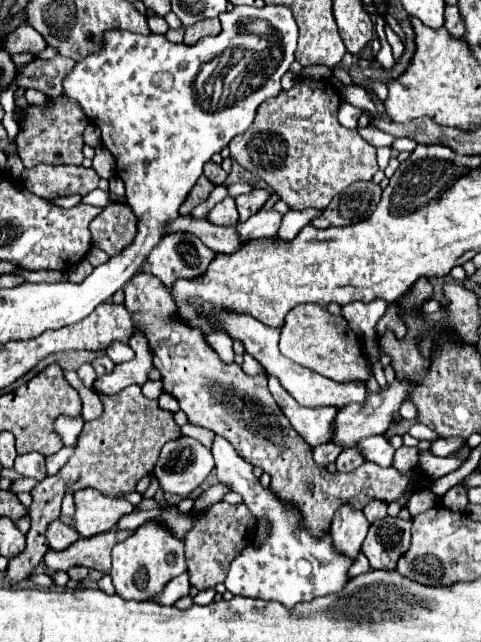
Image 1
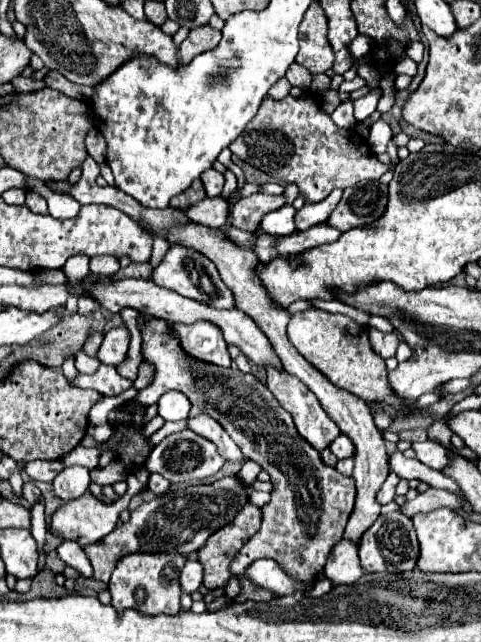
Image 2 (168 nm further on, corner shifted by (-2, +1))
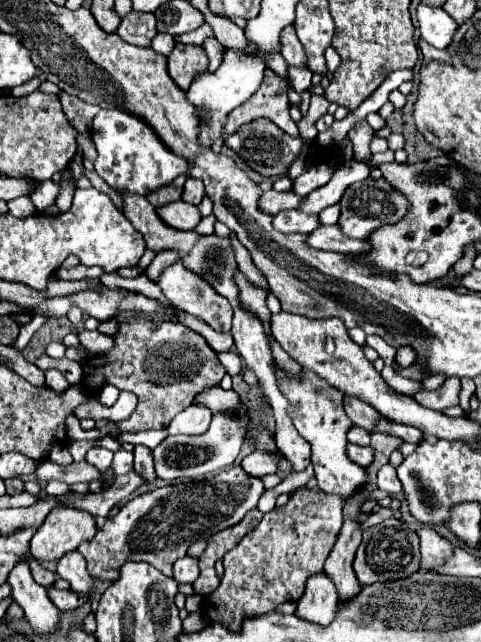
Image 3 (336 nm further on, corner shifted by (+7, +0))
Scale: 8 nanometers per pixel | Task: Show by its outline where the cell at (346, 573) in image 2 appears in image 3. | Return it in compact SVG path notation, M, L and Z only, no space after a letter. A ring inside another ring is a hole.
M326 571L314 573L308 577L306 591L302 599L298 601L296 615L304 617L306 621L328 625L336 613L338 605L338 593L334 581L326 575Z

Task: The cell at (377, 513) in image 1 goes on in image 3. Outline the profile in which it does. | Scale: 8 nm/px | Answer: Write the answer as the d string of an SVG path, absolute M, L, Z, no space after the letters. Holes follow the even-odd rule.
M388 463L378 471L378 489L390 493L390 495L398 495L402 493L402 483L396 475L396 469Z

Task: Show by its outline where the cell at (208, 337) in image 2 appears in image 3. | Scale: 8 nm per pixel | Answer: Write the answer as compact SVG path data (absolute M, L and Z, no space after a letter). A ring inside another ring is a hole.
M126 317L120 333L114 339L116 347L104 355L88 359L84 367L84 389L92 395L106 383L116 385L120 391L138 395L138 407L128 421L118 423L122 431L164 429L174 415L188 407L200 389L220 383L226 375L224 365L212 351L208 341L178 321L156 321L150 317Z

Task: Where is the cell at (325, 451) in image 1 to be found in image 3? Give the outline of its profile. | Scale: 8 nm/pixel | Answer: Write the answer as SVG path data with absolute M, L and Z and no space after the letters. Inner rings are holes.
M348 443L348 445L346 445L346 453L348 453L348 457L350 457L354 463L358 463L360 467L368 467L368 465L372 463L372 459L374 459L372 447L360 447L360 445Z

